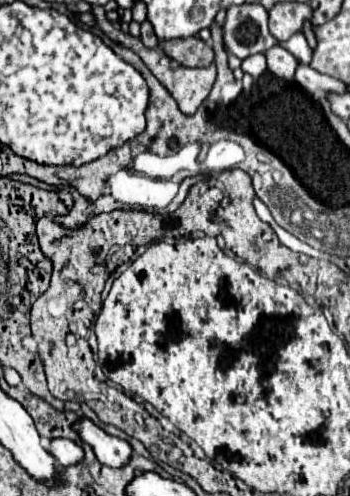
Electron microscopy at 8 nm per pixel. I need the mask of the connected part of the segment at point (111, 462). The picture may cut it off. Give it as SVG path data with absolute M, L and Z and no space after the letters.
M82 418L74 428L80 432L82 442L90 444L96 452L96 458L110 468L122 468L132 460L132 446L126 440L106 434L92 420Z

